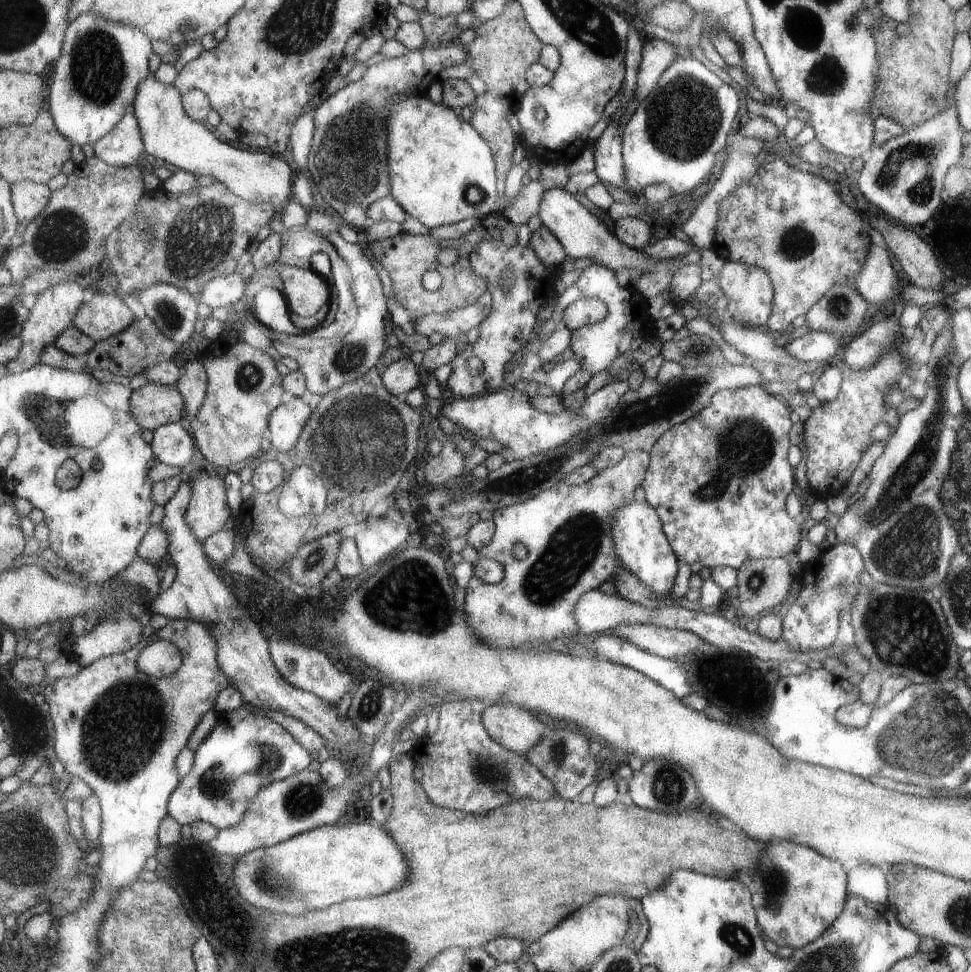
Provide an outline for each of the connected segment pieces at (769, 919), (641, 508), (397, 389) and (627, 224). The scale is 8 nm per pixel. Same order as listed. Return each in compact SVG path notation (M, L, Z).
M779 842L764 848L757 868L740 871L739 881L750 892L759 932L778 947L801 948L823 934L842 911L846 899L846 872L837 862L819 856L817 852Z
M633 501L616 509L612 535L618 557L625 568L651 590L662 596L669 595L673 590L674 576L677 574L677 557L670 547L663 532L663 525L658 512L648 501Z
M402 357L382 372L383 382L392 393L405 396L413 388L422 388L420 368L415 358Z
M635 216L621 217L613 222L613 233L618 239L635 250L643 251L649 246L653 232L651 225L644 217Z

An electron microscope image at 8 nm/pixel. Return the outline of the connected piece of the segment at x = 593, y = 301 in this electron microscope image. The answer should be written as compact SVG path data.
M583 297L571 303L564 312L563 326L577 330L585 324L595 324L607 316L607 304L597 297Z

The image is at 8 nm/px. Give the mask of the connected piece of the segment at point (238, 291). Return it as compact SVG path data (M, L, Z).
M241 273L220 276L207 284L198 298L201 303L211 308L227 307L243 300L245 284L246 280Z

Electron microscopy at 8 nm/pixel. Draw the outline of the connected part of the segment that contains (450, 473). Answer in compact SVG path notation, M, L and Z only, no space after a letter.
M447 436L443 448L437 455L430 454L425 464L425 480L430 488L450 484L453 478L466 471L467 457L457 446L458 442Z

